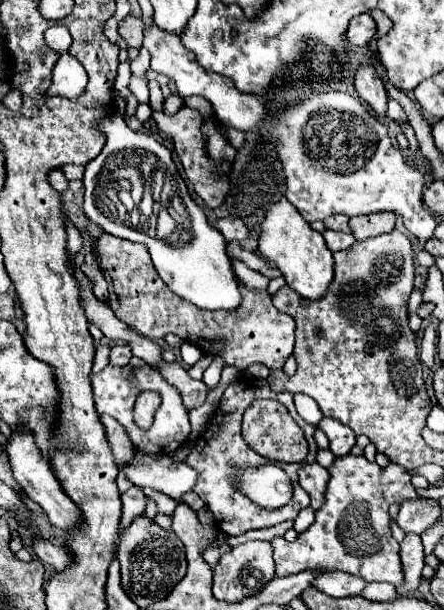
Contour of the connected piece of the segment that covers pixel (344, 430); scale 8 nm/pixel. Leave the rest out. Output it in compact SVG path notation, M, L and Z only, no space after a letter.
M324 417L318 425L326 437L330 439L330 451L336 455L336 457L342 457L346 453L350 453L350 449L356 445L356 435L350 427L344 427L342 423L338 423L336 419L328 419Z

